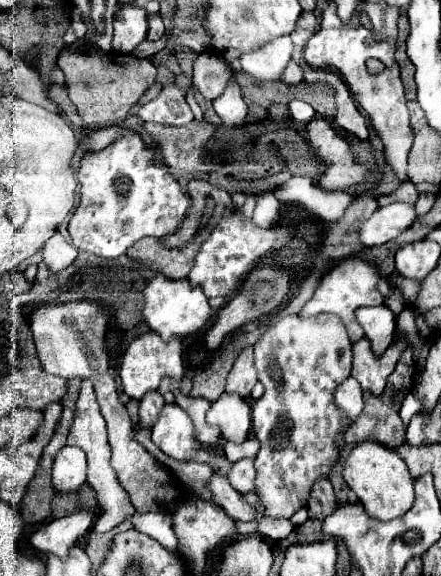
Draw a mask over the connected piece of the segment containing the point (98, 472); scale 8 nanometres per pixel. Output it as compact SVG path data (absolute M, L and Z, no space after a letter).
M90 379L82 381L80 397L76 401L74 419L72 419L70 433L68 433L68 445L82 447L88 457L88 485L96 491L96 501L102 509L102 513L98 515L98 521L94 523L94 531L106 533L112 527L116 527L118 523L122 523L124 519L128 519L128 515L134 513L134 505L130 503L130 497L126 497L126 489L122 489L122 483L118 481L118 477L110 465L110 445L106 439L106 425L100 415L100 407L96 403L96 395L94 395Z

